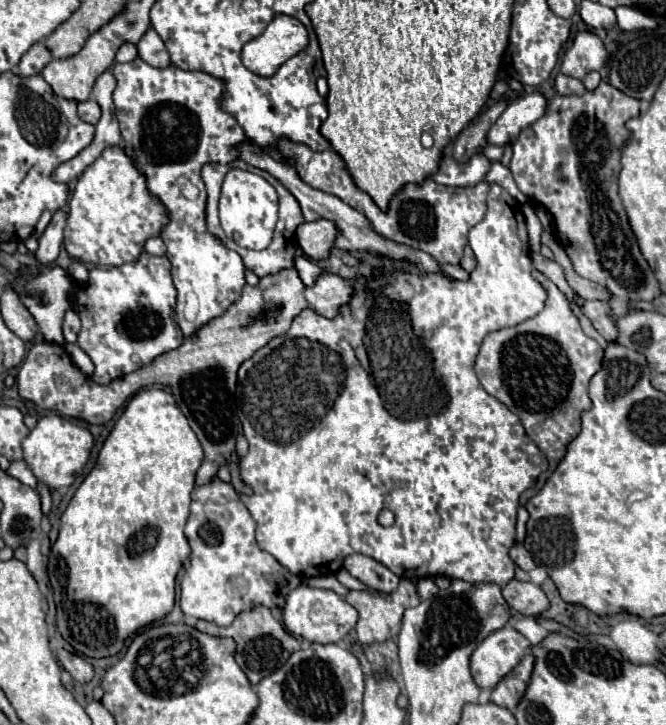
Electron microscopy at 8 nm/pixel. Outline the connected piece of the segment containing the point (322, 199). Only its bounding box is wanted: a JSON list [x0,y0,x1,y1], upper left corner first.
[241,144,451,278]

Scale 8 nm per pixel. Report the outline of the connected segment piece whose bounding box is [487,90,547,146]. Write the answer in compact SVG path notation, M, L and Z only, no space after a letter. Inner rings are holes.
M537 90L515 98L505 108L505 112L497 118L497 122L491 126L491 130L487 134L487 142L497 144L497 146L509 144L511 140L515 140L519 136L519 132L523 128L527 128L529 124L539 120L545 114L545 108L547 108L547 100Z

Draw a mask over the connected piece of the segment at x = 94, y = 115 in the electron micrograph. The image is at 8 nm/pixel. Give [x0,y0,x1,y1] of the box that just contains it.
[77,100,101,124]

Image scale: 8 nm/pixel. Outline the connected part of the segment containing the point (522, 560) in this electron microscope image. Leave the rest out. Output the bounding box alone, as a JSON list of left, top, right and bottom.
[511,544,535,572]

